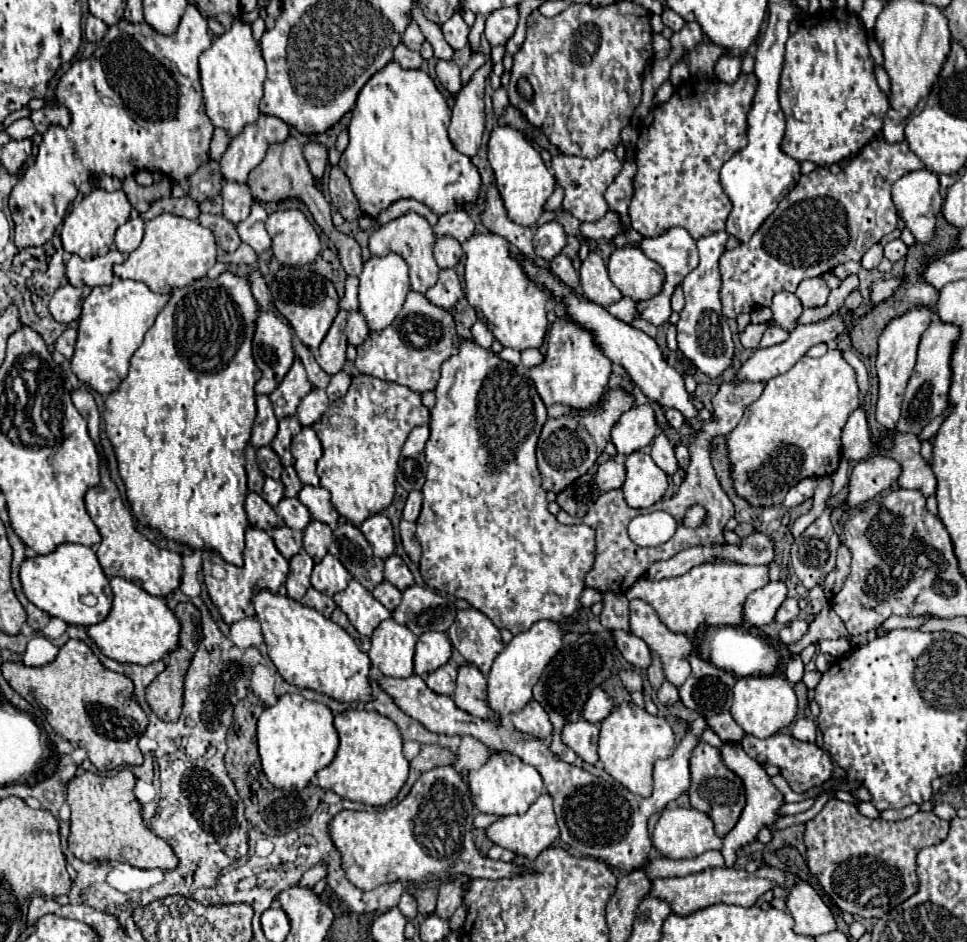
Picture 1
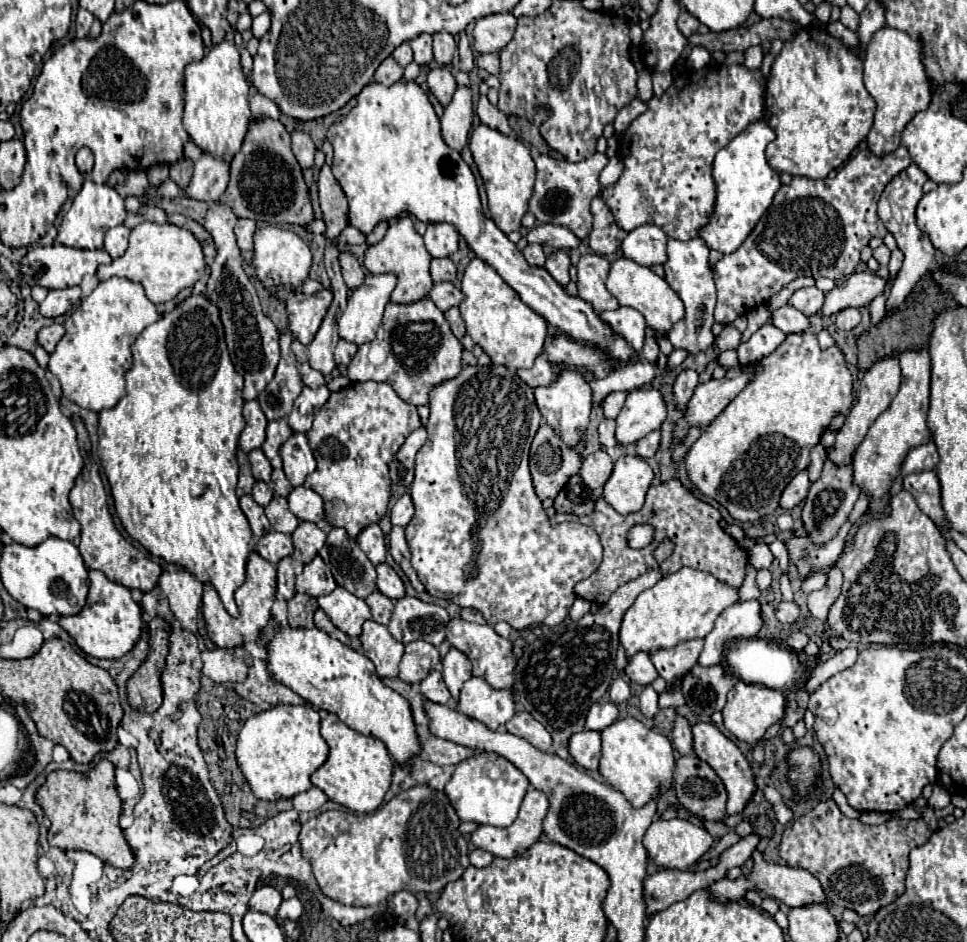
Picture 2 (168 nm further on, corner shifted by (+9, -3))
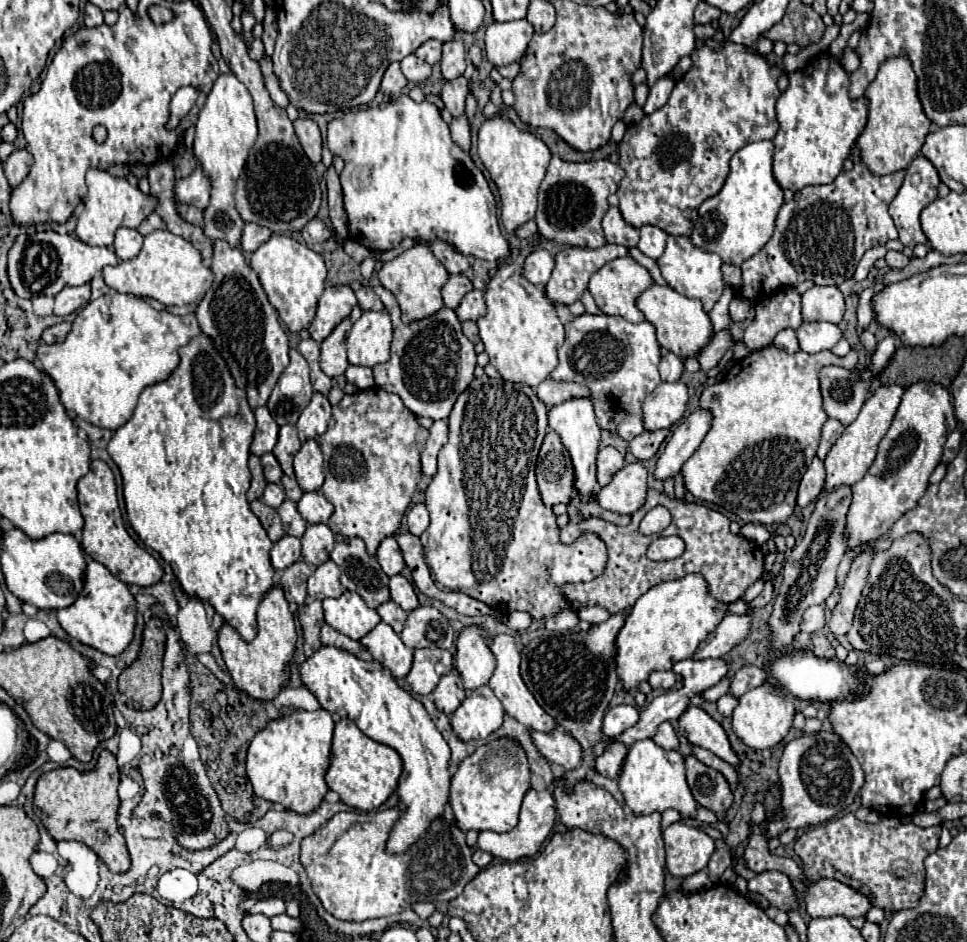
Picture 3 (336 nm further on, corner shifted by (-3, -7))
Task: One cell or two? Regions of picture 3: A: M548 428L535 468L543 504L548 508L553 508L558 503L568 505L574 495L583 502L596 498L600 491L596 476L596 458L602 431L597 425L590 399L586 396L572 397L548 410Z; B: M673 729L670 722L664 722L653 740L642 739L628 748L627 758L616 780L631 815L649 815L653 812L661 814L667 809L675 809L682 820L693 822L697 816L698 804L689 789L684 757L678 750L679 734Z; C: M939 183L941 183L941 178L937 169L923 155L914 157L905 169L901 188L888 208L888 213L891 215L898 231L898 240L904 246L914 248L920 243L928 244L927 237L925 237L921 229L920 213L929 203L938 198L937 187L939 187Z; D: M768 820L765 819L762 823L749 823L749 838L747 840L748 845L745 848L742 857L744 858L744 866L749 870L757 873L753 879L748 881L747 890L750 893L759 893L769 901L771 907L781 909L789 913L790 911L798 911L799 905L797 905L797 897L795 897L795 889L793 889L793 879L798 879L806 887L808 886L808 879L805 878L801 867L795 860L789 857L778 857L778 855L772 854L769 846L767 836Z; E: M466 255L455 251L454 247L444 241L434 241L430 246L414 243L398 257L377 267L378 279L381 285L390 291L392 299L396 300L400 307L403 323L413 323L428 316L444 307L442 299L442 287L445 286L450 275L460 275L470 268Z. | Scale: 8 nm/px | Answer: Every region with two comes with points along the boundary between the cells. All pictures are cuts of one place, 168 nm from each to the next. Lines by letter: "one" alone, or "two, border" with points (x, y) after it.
A: two, border (549, 429), (560, 438), (570, 457), (573, 470), (572, 487), (575, 494)
B: two, border (652, 740), (665, 750), (678, 750)
C: one
D: two, border (757, 874), (763, 870), (776, 869), (784, 872), (789, 878)
E: two, border (430, 246), (430, 251), (449, 276)

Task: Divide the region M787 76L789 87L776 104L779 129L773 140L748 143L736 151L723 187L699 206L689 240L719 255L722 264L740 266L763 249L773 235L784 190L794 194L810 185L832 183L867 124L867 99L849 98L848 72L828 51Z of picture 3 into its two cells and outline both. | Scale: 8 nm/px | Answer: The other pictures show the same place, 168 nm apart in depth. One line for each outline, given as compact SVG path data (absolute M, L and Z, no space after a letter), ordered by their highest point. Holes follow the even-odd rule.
M828 51L816 55L801 70L787 76L789 87L780 93L776 104L779 129L772 140L775 146L772 169L781 190L791 190L794 194L807 186L832 183L837 178L850 149L856 145L857 137L865 129L868 103L865 96L860 99L849 98L848 72L840 60L833 59Z
M772 140L748 143L730 159L730 170L716 195L704 199L689 240L695 247L716 253L722 264L740 266L768 243L773 235L777 214L784 204L784 190L773 177Z

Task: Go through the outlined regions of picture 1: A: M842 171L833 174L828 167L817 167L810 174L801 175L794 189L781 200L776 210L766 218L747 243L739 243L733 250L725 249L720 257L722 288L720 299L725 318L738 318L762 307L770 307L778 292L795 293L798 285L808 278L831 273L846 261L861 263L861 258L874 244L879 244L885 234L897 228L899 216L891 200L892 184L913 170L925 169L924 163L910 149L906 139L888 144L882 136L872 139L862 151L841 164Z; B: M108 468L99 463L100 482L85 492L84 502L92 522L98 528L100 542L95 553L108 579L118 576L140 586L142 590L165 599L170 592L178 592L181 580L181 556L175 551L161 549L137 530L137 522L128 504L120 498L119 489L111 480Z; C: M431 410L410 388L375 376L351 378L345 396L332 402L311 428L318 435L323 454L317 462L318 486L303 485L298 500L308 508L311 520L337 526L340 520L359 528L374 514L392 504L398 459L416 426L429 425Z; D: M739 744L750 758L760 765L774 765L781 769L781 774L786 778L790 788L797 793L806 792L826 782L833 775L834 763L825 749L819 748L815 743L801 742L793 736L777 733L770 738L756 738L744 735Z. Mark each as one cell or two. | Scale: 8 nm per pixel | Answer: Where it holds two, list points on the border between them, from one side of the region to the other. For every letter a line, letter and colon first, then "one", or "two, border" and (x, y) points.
A: one
B: one
C: two, border (319, 485), (329, 493), (331, 504), (342, 519)
D: one

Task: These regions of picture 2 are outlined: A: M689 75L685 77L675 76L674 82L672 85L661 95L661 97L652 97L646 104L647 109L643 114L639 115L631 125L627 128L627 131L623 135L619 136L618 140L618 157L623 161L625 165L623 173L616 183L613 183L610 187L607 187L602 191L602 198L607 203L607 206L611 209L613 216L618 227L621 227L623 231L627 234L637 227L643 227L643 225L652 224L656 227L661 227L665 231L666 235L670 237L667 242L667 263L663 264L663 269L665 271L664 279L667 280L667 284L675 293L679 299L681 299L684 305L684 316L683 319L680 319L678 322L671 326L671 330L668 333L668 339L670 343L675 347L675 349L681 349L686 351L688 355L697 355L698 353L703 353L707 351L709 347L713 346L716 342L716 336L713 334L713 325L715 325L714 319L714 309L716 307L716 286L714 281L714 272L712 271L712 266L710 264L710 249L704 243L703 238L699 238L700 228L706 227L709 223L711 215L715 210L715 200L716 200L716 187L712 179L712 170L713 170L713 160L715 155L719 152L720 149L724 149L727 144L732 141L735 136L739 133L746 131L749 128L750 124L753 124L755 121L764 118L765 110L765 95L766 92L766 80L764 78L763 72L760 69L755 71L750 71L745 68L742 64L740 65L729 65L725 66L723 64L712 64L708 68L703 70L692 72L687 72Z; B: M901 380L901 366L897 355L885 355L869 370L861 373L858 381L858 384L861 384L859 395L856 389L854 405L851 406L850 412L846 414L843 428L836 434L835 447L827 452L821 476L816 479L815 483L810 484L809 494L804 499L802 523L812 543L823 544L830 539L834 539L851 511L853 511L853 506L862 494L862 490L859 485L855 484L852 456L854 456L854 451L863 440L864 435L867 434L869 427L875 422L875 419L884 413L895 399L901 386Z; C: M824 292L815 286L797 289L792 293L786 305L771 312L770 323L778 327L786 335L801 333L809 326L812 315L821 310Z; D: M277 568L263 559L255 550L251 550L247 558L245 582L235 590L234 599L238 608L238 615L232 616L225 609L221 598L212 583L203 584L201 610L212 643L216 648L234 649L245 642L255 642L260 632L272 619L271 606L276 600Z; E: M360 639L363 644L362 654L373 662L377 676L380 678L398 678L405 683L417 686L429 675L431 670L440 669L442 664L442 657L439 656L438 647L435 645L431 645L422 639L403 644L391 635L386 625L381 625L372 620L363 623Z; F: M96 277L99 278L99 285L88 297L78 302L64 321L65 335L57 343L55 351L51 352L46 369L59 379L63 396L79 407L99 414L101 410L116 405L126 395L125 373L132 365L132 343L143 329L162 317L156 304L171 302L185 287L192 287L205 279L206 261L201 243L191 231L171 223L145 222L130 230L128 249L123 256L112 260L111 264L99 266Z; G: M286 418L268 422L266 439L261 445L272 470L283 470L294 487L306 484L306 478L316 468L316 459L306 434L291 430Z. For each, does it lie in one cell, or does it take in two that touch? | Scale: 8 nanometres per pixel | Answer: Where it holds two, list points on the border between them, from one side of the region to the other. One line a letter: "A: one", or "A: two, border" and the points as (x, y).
A: two, border (697, 236), (686, 240), (670, 238)
B: two, border (827, 458), (837, 464), (851, 464)
C: two, border (788, 301), (797, 309), (807, 318)
D: one
E: two, border (406, 644), (397, 667), (398, 677)
F: two, border (100, 281), (110, 276), (134, 280), (142, 286), (146, 296), (156, 303)
G: two, border (294, 432), (278, 451), (282, 469)

